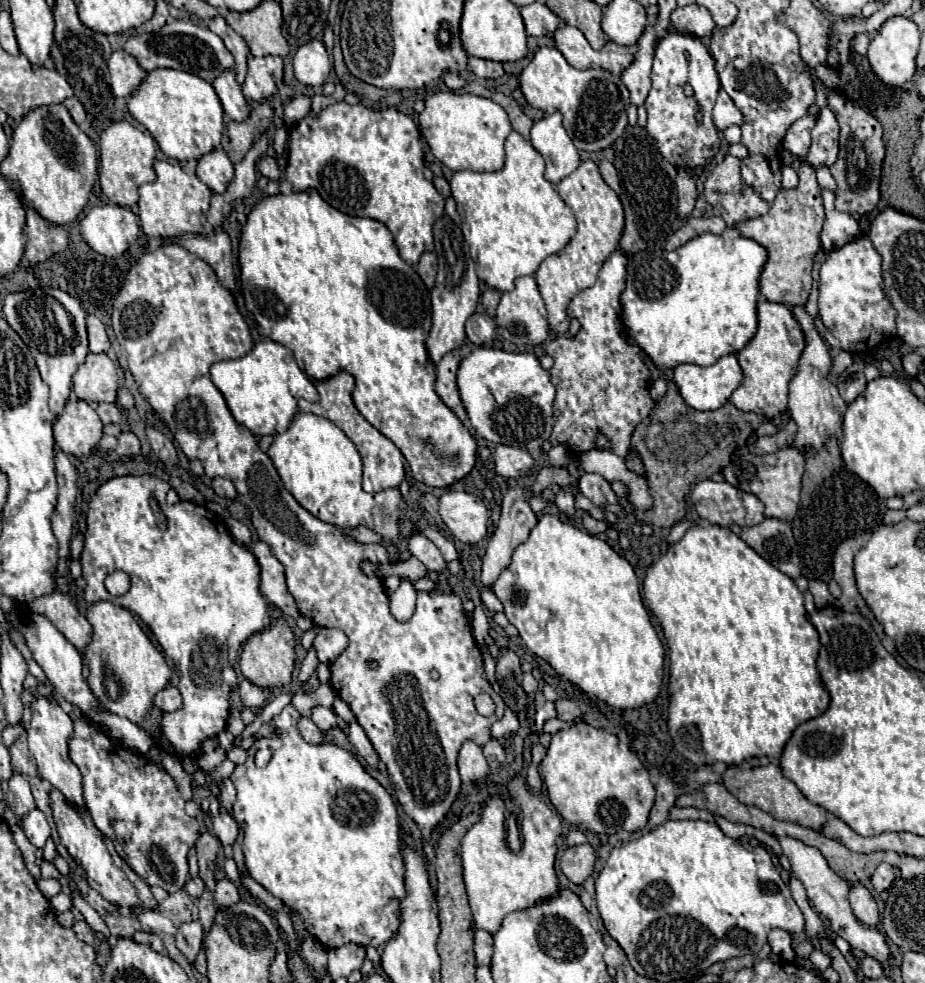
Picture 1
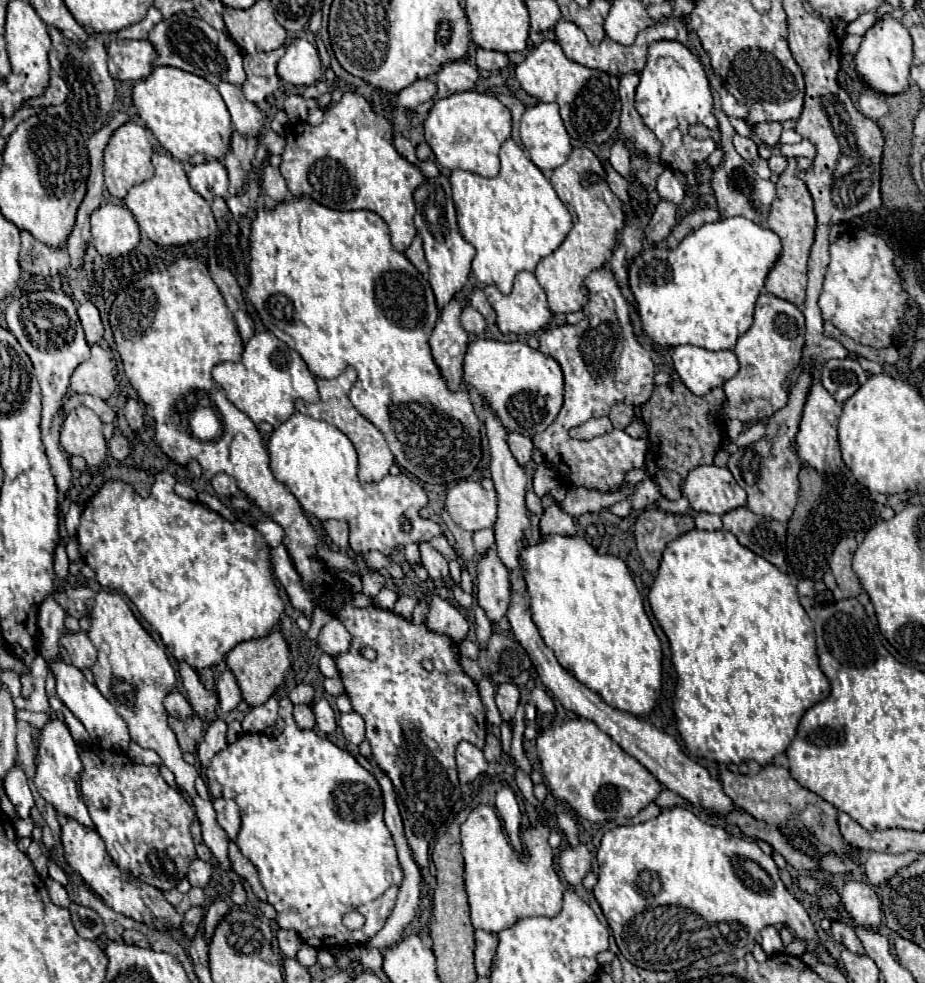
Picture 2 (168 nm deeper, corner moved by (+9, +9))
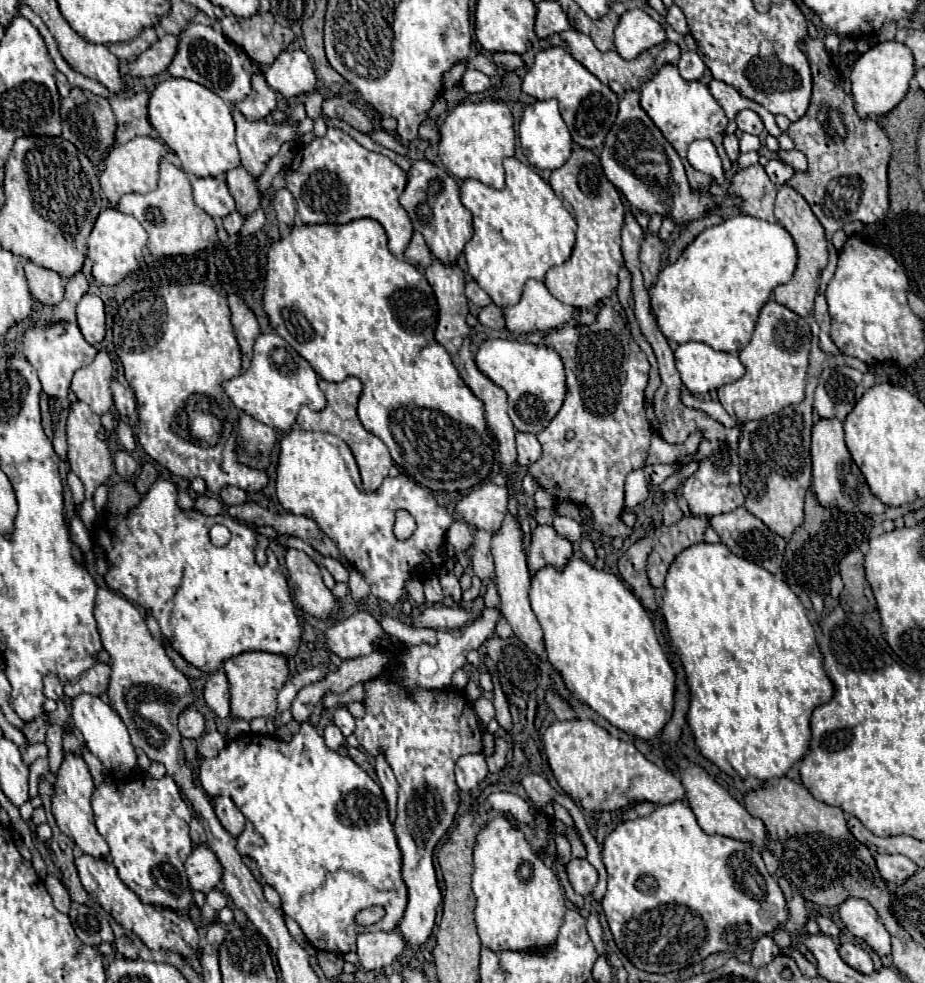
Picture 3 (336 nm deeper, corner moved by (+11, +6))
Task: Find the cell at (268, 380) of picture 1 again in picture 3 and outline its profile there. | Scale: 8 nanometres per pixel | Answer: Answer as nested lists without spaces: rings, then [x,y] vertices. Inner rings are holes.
[[[261,334],[255,340],[255,354],[251,368],[225,382],[225,392],[233,400],[233,404],[243,410],[245,414],[253,416],[255,420],[277,428],[277,430],[289,430],[295,424],[295,416],[303,404],[307,404],[311,410],[323,410],[327,400],[325,394],[317,386],[319,378],[315,370],[309,366],[309,362],[299,356],[279,334]]]

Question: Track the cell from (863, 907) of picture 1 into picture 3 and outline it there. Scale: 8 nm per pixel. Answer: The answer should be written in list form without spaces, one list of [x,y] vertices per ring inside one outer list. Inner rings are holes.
[[[849,898],[839,906],[839,916],[845,928],[853,936],[863,938],[881,958],[891,954],[891,936],[869,902],[861,898]]]

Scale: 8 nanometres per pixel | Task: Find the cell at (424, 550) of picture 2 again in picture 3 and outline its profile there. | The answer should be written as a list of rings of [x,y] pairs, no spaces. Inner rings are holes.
[[[447,572],[445,576],[439,578],[439,582],[441,582],[441,588],[443,588],[445,596],[451,596],[459,604],[461,602],[461,586],[459,586],[459,580],[453,574]]]

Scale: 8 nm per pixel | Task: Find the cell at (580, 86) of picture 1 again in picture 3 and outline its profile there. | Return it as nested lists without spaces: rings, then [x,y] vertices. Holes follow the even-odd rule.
[[[553,46],[535,56],[533,68],[523,78],[523,92],[537,100],[557,98],[561,116],[571,132],[573,142],[589,150],[603,146],[603,140],[617,116],[617,94],[597,76],[593,76],[581,62],[577,62],[565,48]]]

